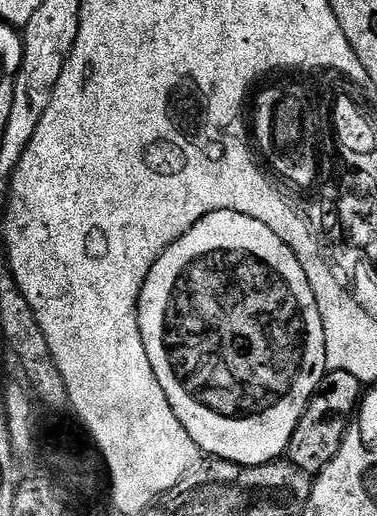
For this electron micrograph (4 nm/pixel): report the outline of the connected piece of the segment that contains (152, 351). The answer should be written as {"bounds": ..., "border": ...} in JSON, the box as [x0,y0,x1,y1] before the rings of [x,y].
{"bounds":[138,209,328,467],"border":[[[221,209],[203,215],[178,241],[174,241],[160,256],[150,269],[146,281],[140,290],[138,309],[138,325],[142,333],[142,345],[146,345],[146,357],[150,357],[150,365],[154,369],[154,377],[158,377],[158,385],[162,385],[162,393],[166,393],[166,401],[174,409],[178,421],[190,433],[192,440],[200,447],[205,456],[216,455],[217,460],[226,463],[241,463],[243,467],[270,463],[287,452],[288,442],[310,401],[310,397],[318,389],[322,377],[328,371],[326,365],[326,333],[322,329],[322,313],[318,313],[318,301],[314,301],[314,289],[310,289],[310,281],[306,281],[306,269],[298,261],[298,257],[262,221],[249,215],[243,215],[235,209]]]}

